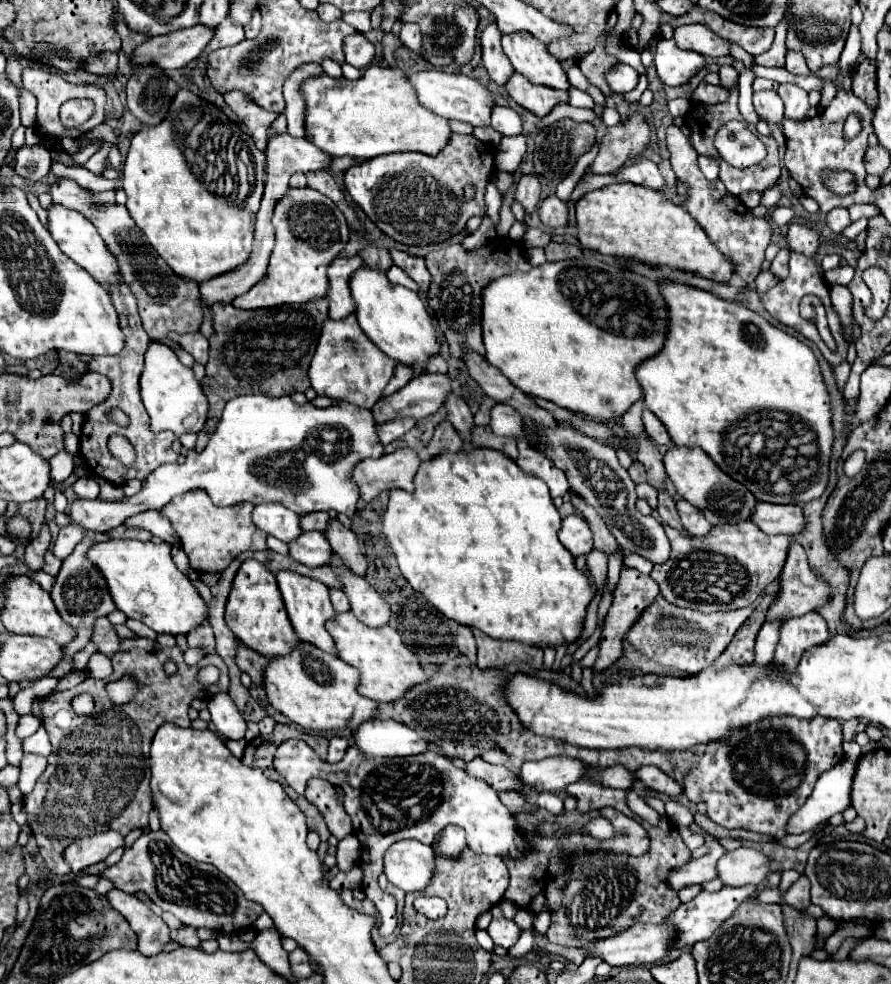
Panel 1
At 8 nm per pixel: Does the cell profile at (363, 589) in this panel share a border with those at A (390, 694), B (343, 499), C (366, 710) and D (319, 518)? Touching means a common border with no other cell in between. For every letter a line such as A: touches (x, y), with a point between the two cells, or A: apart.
A: touches (365, 623)
B: apart
C: apart
D: apart

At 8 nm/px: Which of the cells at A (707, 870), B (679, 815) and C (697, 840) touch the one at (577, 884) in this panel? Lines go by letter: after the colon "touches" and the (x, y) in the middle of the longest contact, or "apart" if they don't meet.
A: touches (671, 871)
B: touches (671, 821)
C: touches (683, 840)

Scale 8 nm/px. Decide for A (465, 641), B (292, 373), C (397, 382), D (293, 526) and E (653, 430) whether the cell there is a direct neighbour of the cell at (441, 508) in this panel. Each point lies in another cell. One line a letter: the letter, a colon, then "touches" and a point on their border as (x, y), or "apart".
A: touches (464, 625)
B: apart
C: apart
D: apart
E: apart

